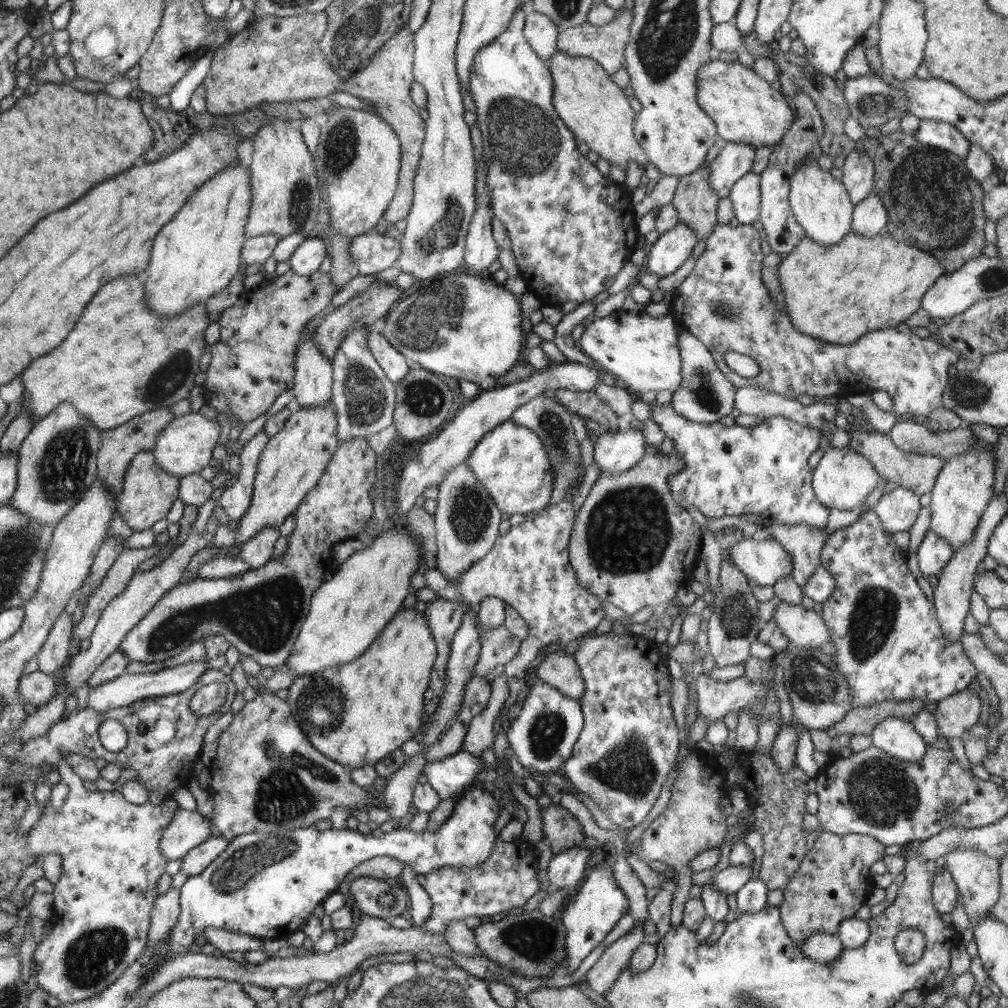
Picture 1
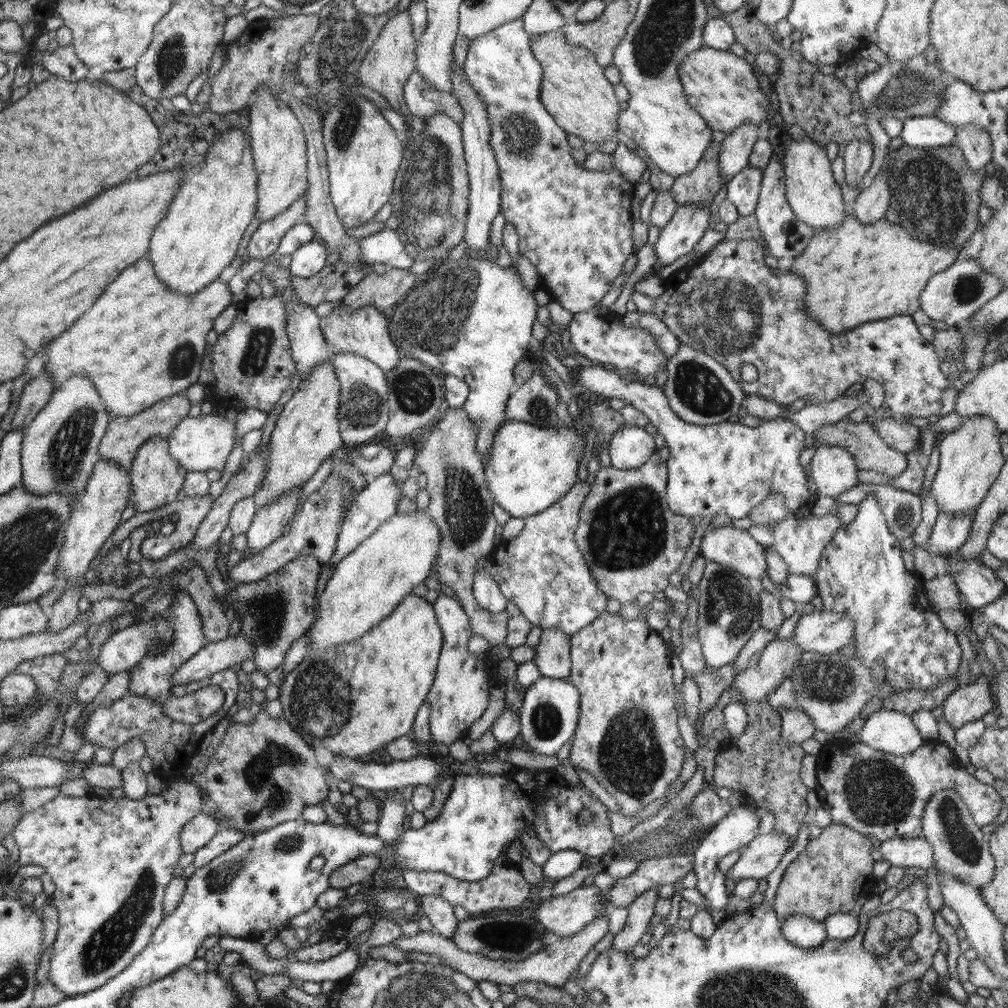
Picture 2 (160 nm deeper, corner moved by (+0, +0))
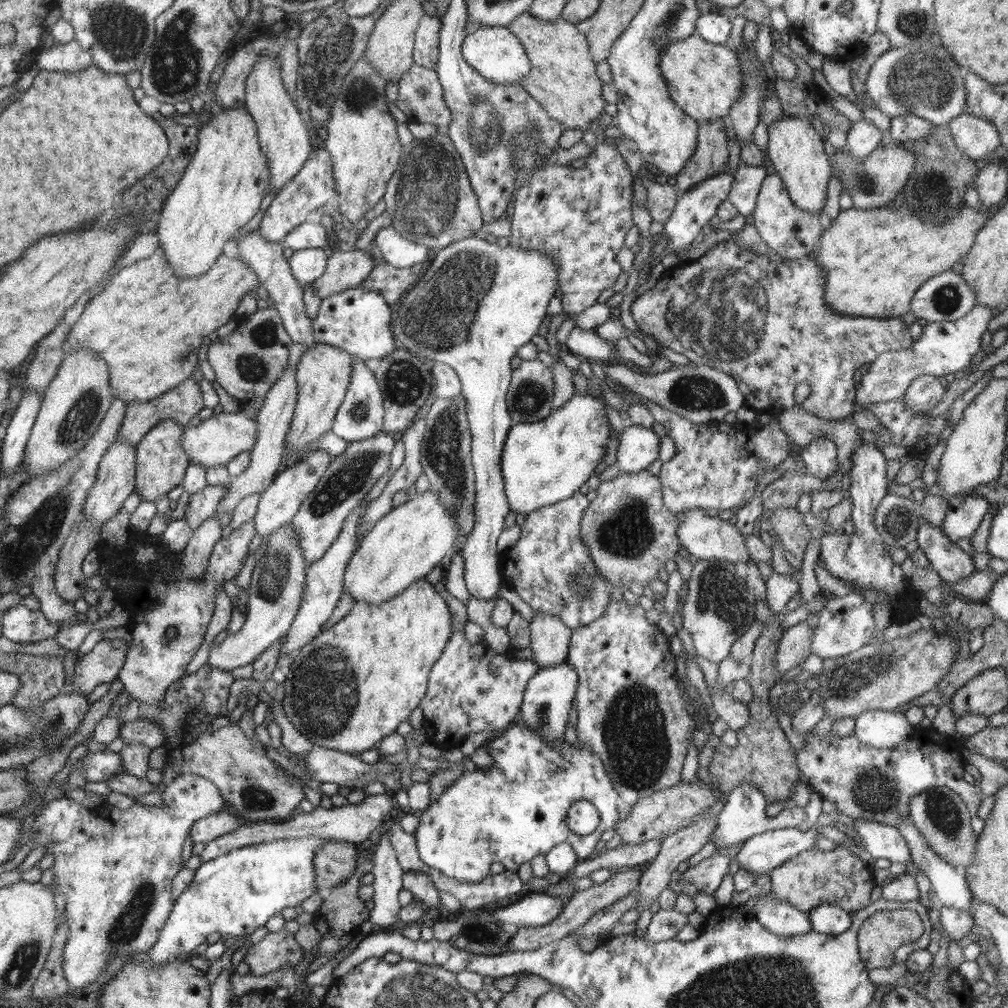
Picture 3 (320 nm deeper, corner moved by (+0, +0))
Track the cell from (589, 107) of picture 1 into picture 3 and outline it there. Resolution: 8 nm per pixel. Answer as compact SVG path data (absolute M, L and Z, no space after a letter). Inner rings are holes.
M530 11L520 14L506 26L525 48L530 72L521 80L521 87L560 124L567 128L587 130L592 121L601 121L607 102L602 97L603 83L595 73L596 62L590 56L586 37L577 26L561 17L554 22L534 18Z

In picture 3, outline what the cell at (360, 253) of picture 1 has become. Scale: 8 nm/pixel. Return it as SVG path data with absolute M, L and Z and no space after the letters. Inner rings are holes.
M392 226L380 228L374 241L383 261L396 268L410 268L431 258L431 251L426 246L406 240Z

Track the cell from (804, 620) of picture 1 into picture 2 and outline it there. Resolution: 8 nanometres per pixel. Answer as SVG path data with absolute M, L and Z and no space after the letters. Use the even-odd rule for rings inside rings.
M823 609L821 612L812 611L806 615L802 612L793 634L802 651L832 654L838 653L844 646L852 643L855 628L852 619L847 614Z

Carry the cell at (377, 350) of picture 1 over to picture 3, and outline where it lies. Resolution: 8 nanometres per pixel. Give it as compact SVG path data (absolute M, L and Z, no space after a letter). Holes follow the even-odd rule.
M362 287L348 288L321 299L318 314L313 318L313 337L316 343L340 348L352 358L358 357L364 362L379 361L395 350L391 314L389 304L378 292Z

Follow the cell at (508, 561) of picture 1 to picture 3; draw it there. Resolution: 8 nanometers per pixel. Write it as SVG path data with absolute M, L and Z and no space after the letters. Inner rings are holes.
M575 492L566 500L529 512L524 524L520 526L519 540L498 557L500 576L508 588L517 592L518 596L536 613L560 617L560 620L571 629L580 628L598 620L612 600L610 584L598 572L597 566L591 559L589 548L581 537L581 518L589 504L586 495Z

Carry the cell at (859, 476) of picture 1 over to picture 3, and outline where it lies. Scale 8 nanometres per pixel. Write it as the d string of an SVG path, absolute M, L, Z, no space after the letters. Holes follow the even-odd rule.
M818 437L802 447L802 460L805 462L808 474L826 482L830 477L840 476L836 471L836 445L831 438Z

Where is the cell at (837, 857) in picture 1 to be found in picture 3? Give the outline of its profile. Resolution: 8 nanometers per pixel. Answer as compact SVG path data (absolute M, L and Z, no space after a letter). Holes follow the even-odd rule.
M836 845L831 852L812 848L770 871L771 890L768 894L770 898L790 903L805 913L823 904L836 905L851 913L871 903L870 893L876 885L873 870L842 845Z

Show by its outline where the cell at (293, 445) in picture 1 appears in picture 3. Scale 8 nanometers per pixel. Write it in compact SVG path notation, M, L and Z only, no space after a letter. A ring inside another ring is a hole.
M316 343L308 348L295 370L298 394L290 430L286 435L286 453L296 450L309 451L310 444L316 442L324 432L331 430L338 407L345 399L352 372L352 357L340 348Z

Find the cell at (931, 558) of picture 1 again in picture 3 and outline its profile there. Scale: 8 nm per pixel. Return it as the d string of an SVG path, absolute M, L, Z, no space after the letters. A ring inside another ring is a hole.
M980 496L949 498L944 522L940 528L952 541L971 538L988 513L990 504Z

